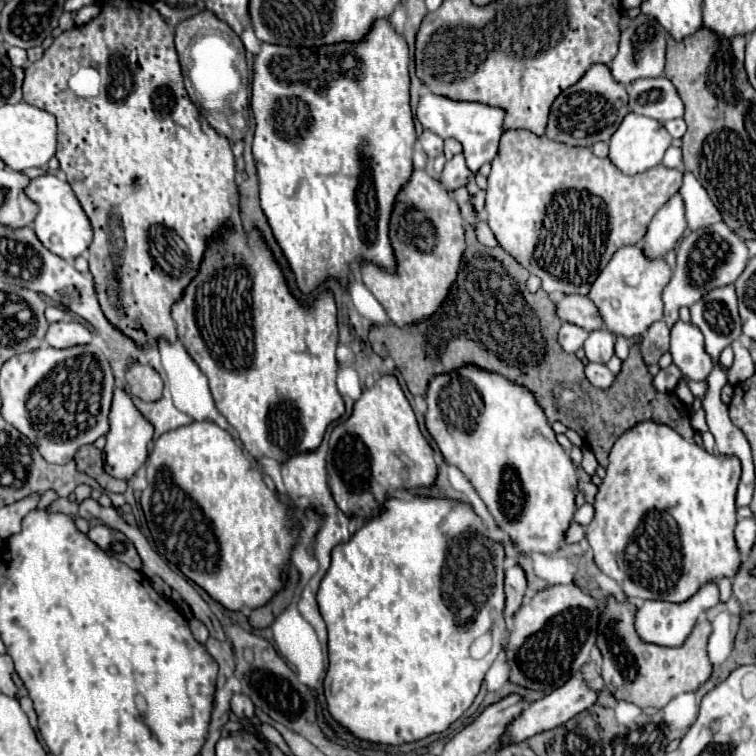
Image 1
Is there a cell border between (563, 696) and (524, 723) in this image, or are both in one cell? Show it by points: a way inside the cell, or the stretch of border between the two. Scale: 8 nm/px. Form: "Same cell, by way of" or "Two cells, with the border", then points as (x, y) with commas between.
Same cell, by way of (561, 703)

